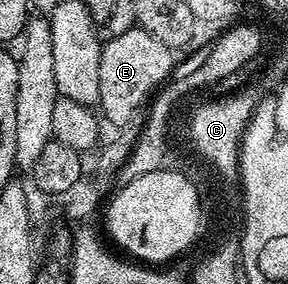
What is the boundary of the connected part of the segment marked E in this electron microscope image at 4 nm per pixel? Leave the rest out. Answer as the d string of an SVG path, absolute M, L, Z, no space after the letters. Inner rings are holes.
M139 25L118 37L108 39L100 48L98 69L99 110L103 118L119 129L130 117L141 114L142 108L159 92L174 71L173 48L162 45L158 37L150 37ZM144 103L144 104L143 104ZM140 106L142 106L140 108Z

